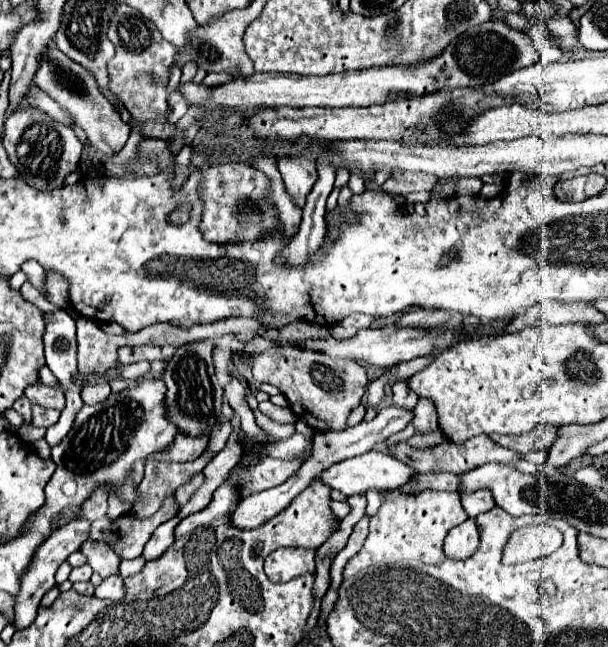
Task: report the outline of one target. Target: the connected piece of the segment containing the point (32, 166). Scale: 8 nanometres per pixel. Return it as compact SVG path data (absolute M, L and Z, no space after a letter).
M18 106L6 118L2 144L8 152L10 162L18 168L20 176L38 190L52 190L56 186L62 186L64 176L78 168L82 152L82 142L70 126L52 120L48 114L34 106Z

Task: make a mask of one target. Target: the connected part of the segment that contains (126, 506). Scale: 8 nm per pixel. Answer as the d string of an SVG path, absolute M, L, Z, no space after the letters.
M111 493L108 499L108 517L110 519L116 519L122 516L126 511L130 511L132 509L132 504L129 502L124 502L121 498L119 498L116 494Z

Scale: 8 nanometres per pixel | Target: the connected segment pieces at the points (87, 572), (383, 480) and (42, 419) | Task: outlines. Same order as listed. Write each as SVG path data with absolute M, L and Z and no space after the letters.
M84 564L80 568L72 568L70 582L90 582L90 576L92 576L92 568L88 564Z
M370 450L368 454L354 456L354 458L332 464L330 468L322 470L316 478L334 490L340 490L346 496L352 496L352 494L364 494L370 488L398 488L398 486L406 484L412 478L412 474L414 474L414 470L410 466L406 466L404 462L398 462L390 454Z
M34 404L34 406L32 406L32 424L34 424L34 426L48 428L48 426L56 424L58 416L60 416L60 412L58 412L58 410L54 410L54 408L50 408L50 410L48 410L48 408L38 406L38 404Z

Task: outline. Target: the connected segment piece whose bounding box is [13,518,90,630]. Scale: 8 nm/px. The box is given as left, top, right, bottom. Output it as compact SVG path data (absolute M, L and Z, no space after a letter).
M78 518L78 520L72 520L72 522L64 524L64 526L60 526L58 530L54 530L54 532L50 534L50 538L44 542L44 546L40 546L40 550L36 552L36 558L32 560L32 566L26 570L26 574L24 574L24 578L22 578L20 594L18 594L16 604L14 604L15 617L13 624L16 624L18 630L24 630L24 628L28 628L28 626L34 622L34 618L36 618L36 614L38 614L38 608L40 608L42 596L44 596L50 588L56 586L54 574L56 574L58 566L60 566L72 552L80 550L80 544L86 542L88 536L90 536L90 522L84 520L84 518Z

